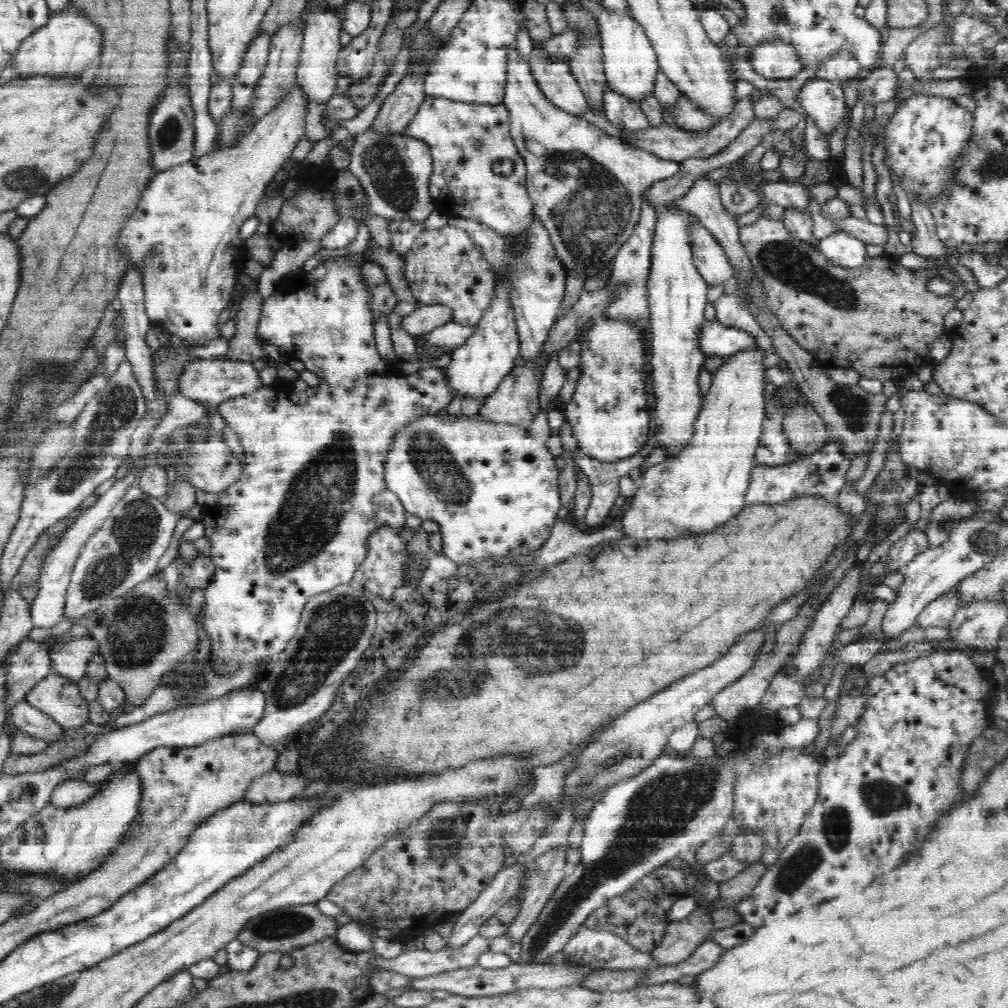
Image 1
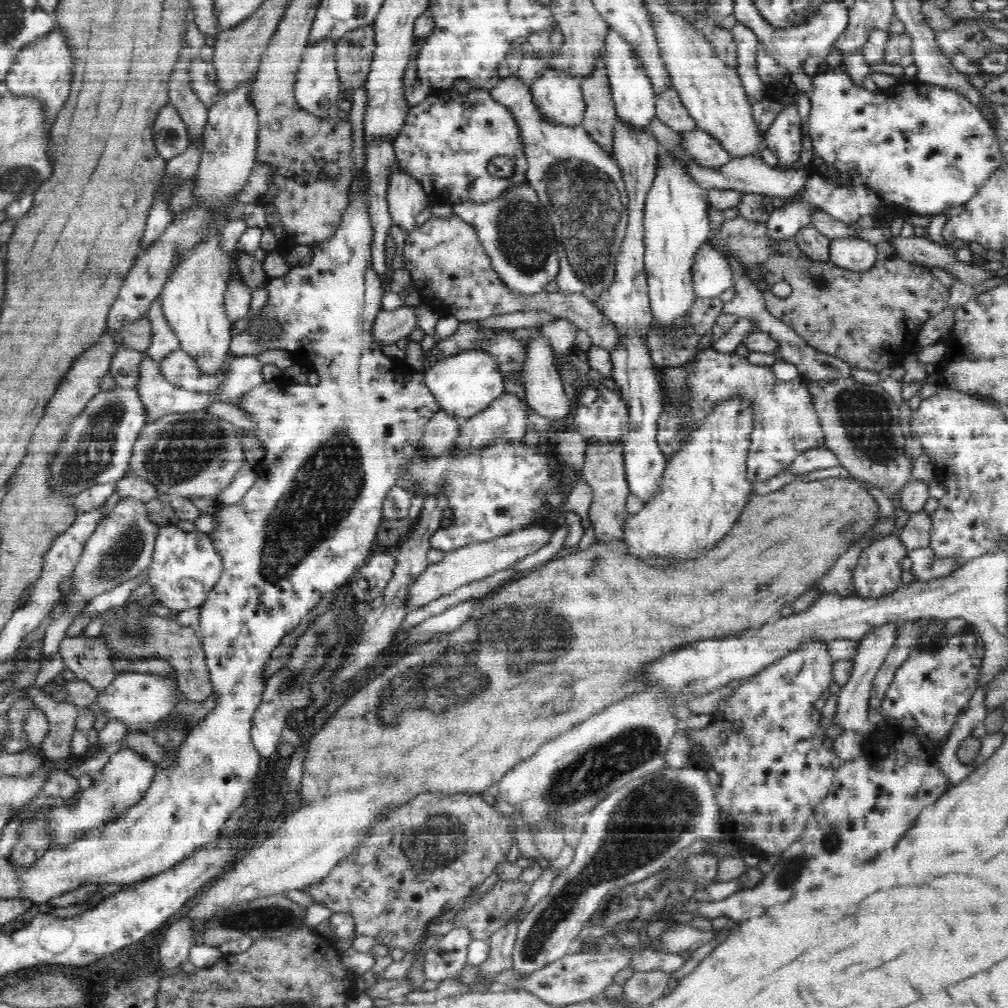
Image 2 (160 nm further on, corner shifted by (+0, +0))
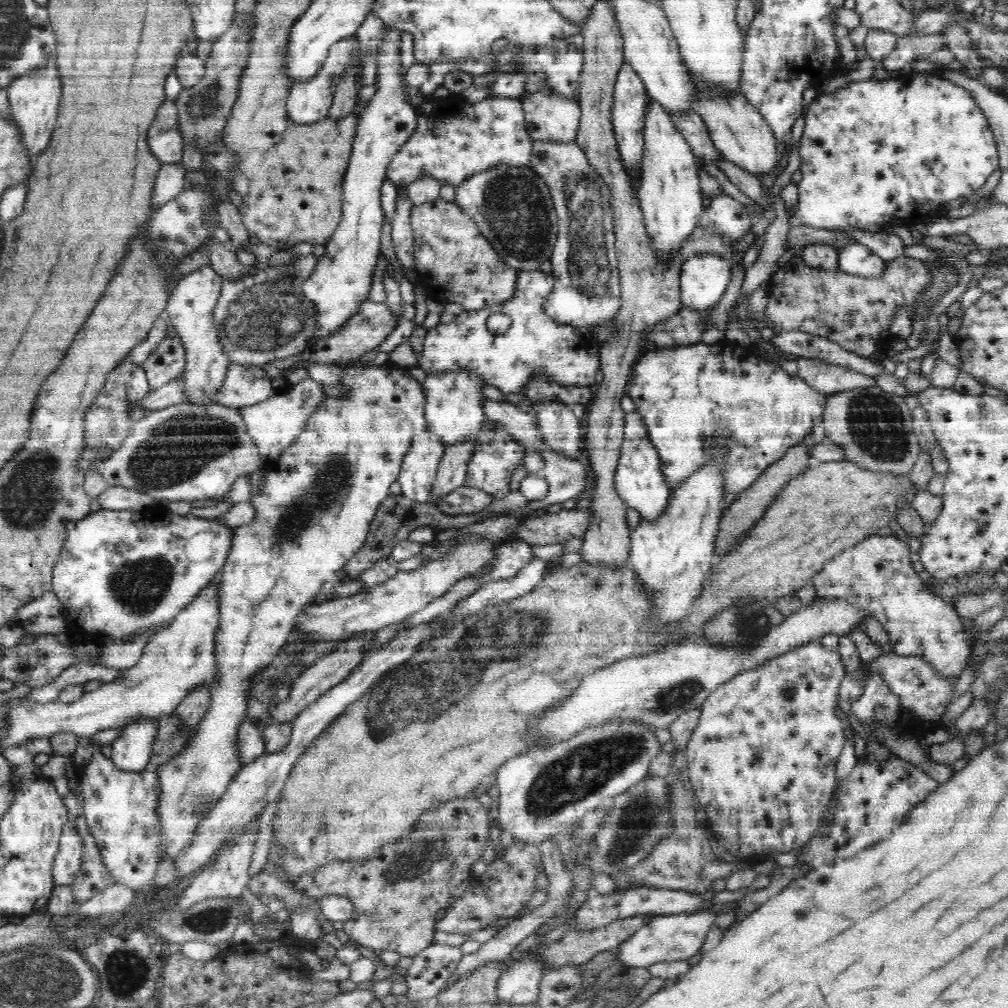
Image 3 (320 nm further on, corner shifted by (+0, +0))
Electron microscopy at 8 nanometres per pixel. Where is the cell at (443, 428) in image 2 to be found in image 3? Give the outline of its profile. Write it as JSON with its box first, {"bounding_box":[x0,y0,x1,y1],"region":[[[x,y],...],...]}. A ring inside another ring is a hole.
{"bounding_box":[398,430,445,503],"region":[[[427,430],[411,440],[411,447],[404,455],[398,478],[404,497],[428,503],[445,448],[438,436]]]}

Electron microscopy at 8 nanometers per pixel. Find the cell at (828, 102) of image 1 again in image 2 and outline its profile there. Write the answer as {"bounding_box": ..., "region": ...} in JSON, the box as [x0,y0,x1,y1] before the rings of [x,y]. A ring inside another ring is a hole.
{"bounding_box":[765,68,1000,240],"region":[[[830,68],[813,77],[809,99],[808,128],[813,148],[812,161],[807,167],[809,177],[801,192],[768,218],[765,224],[771,240],[786,240],[812,226],[815,211],[850,224],[862,216],[892,222],[895,215],[902,219],[912,215],[940,215],[945,208],[967,204],[1000,166],[1000,143],[996,142],[989,120],[958,91],[915,78],[870,92],[856,85],[846,71]]]}

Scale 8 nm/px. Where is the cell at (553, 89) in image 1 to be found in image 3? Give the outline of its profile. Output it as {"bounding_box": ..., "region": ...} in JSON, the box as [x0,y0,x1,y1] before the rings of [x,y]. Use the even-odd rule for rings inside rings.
{"bounding_box":[522,88,581,142],"region":[[[540,88],[530,96],[522,98],[526,128],[533,142],[536,140],[574,141],[579,129],[581,108],[576,100],[566,100],[563,96],[551,91],[551,88]]]}

